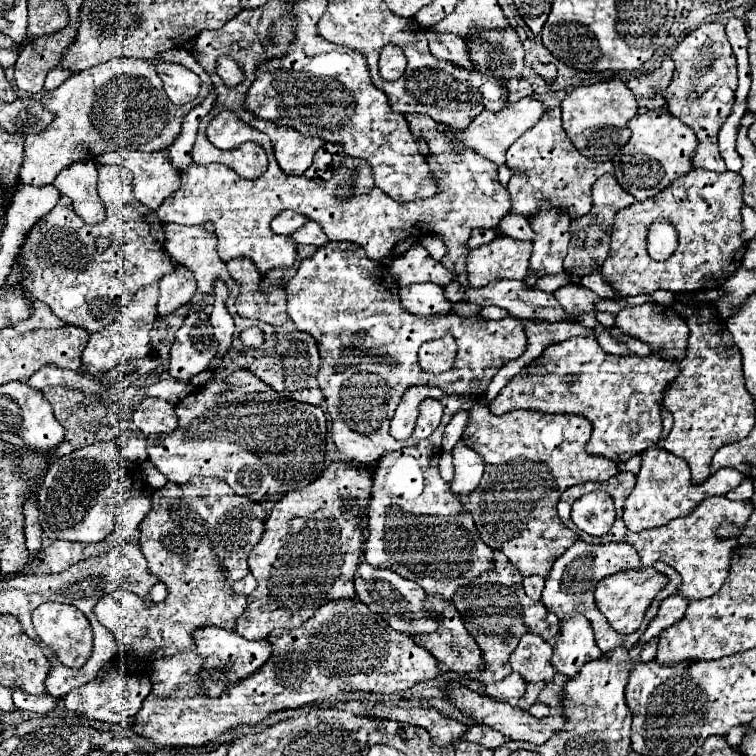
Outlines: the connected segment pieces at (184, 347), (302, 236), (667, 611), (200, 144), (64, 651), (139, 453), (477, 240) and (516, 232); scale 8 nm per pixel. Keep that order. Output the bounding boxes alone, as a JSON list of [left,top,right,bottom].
[[170,312,218,380],[290,222,328,246],[638,594,690,644],[194,120,214,164],[32,604,92,668],[116,436,146,462],[468,229,496,249],[498,212,534,240]]

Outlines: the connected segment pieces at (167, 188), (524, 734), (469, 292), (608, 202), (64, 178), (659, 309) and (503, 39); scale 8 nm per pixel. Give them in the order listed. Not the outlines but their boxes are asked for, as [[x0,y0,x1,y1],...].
[[96,152,180,210],[444,680,566,744],[444,280,569,322],[564,174,636,278],[52,160,106,224],[614,302,688,360],[466,28,524,80]]

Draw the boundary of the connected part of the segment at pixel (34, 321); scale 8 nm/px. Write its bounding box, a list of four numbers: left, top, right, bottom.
[12,300,68,332]

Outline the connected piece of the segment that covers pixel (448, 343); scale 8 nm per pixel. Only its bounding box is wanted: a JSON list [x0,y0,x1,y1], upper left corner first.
[418,334,456,372]

